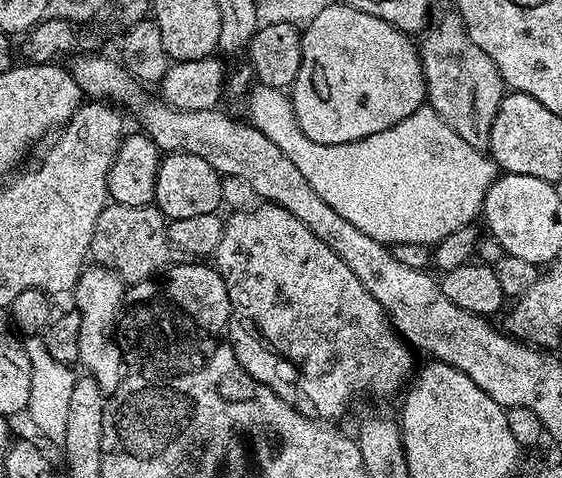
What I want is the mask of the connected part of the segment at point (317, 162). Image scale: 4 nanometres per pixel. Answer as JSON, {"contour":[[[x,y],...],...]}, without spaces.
{"contour":[[[256,82],[246,93],[248,100],[247,123],[257,128],[310,182],[318,198],[323,198],[333,210],[338,210],[346,222],[358,226],[362,234],[370,234],[379,244],[426,244],[435,246],[446,234],[454,234],[454,230],[467,228],[472,219],[481,215],[484,199],[490,186],[496,180],[498,169],[491,155],[481,149],[470,146],[470,142],[458,138],[450,126],[433,108],[427,106],[414,110],[410,118],[402,118],[398,126],[390,126],[390,130],[382,130],[382,134],[370,134],[370,138],[362,138],[358,142],[345,144],[323,144],[310,142],[296,121],[294,106],[286,95],[285,89],[266,86]]]}

